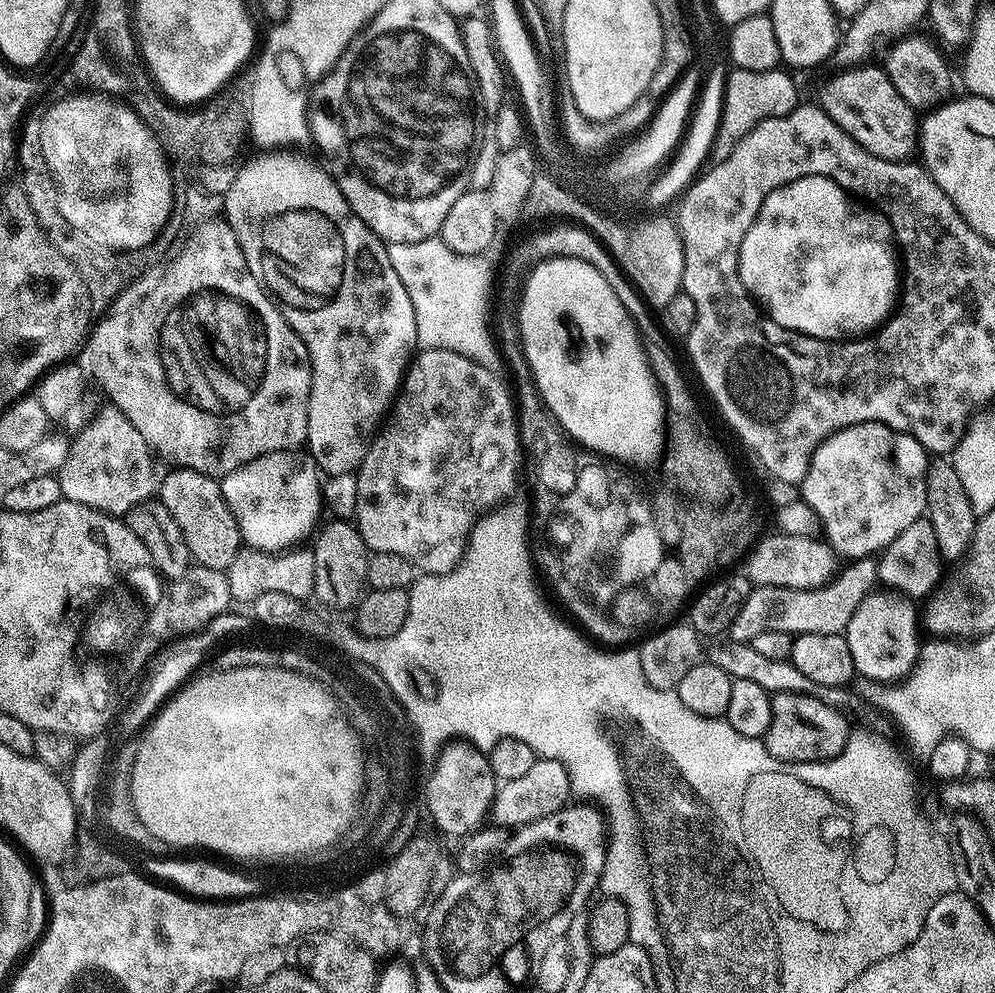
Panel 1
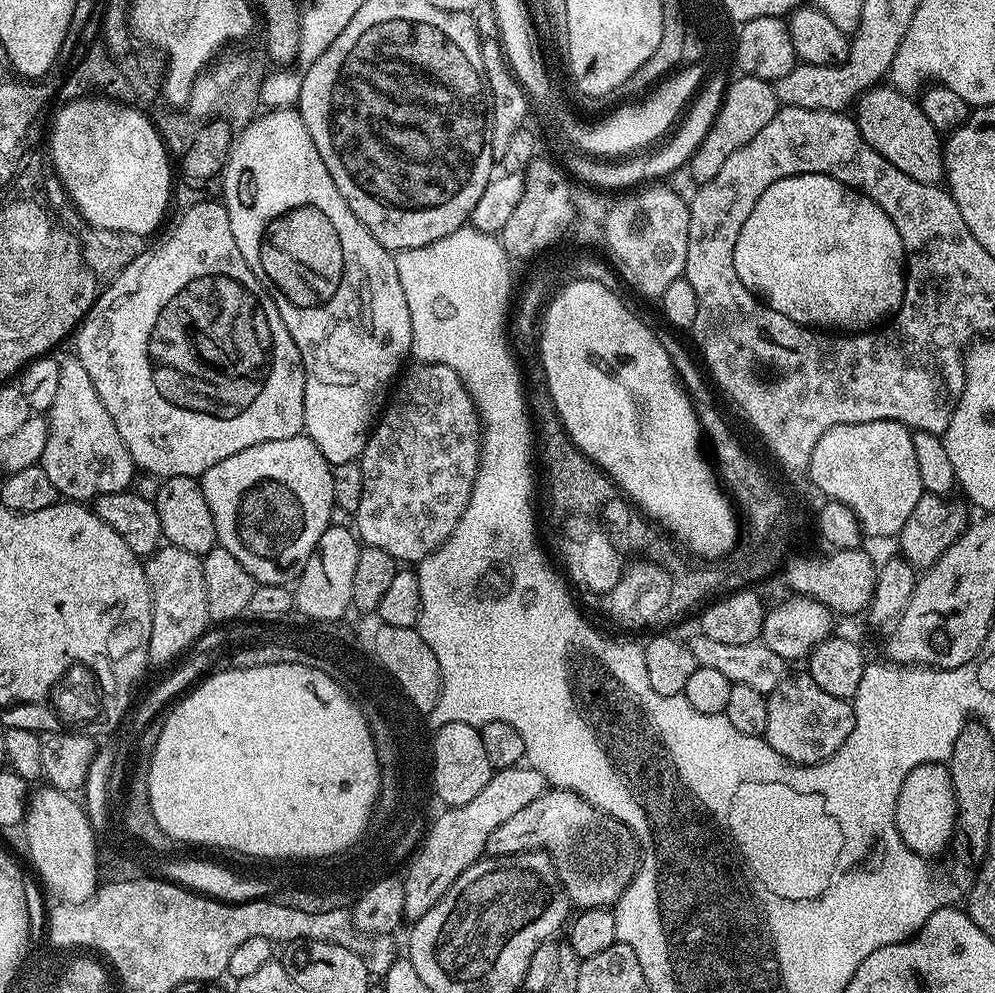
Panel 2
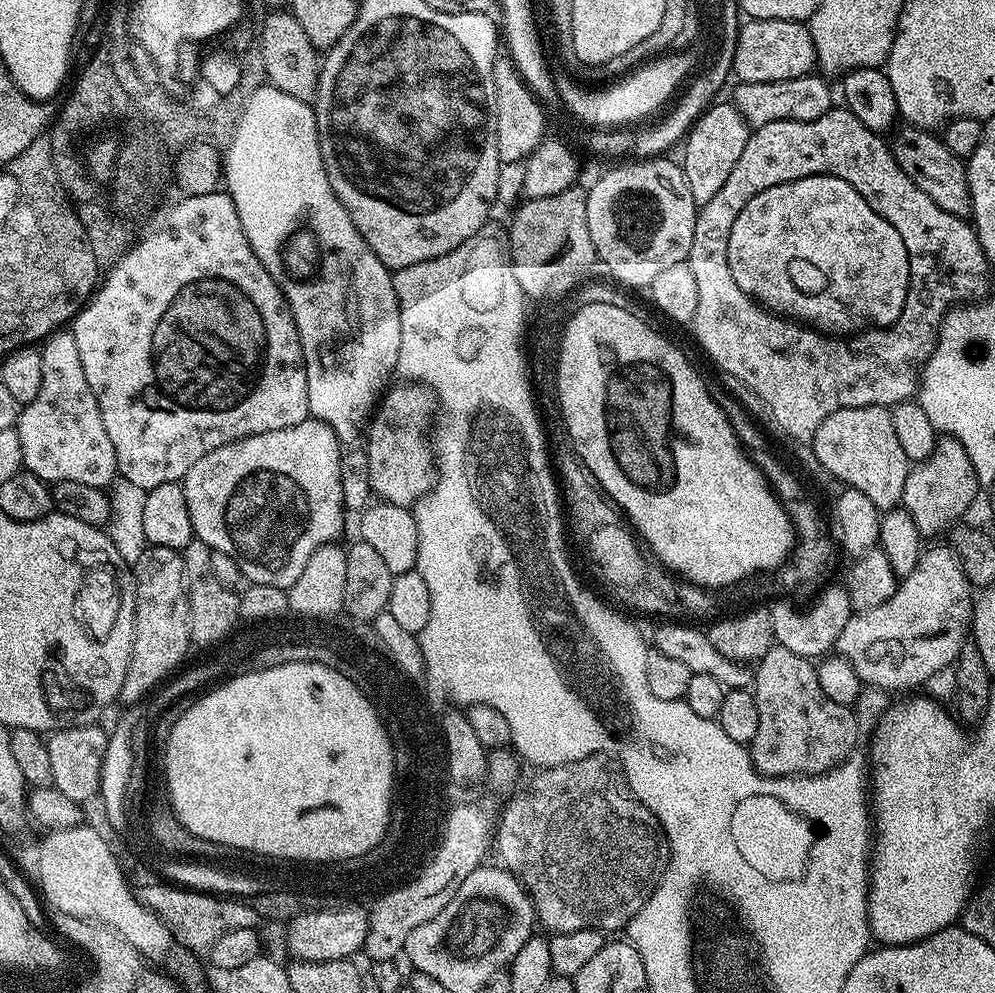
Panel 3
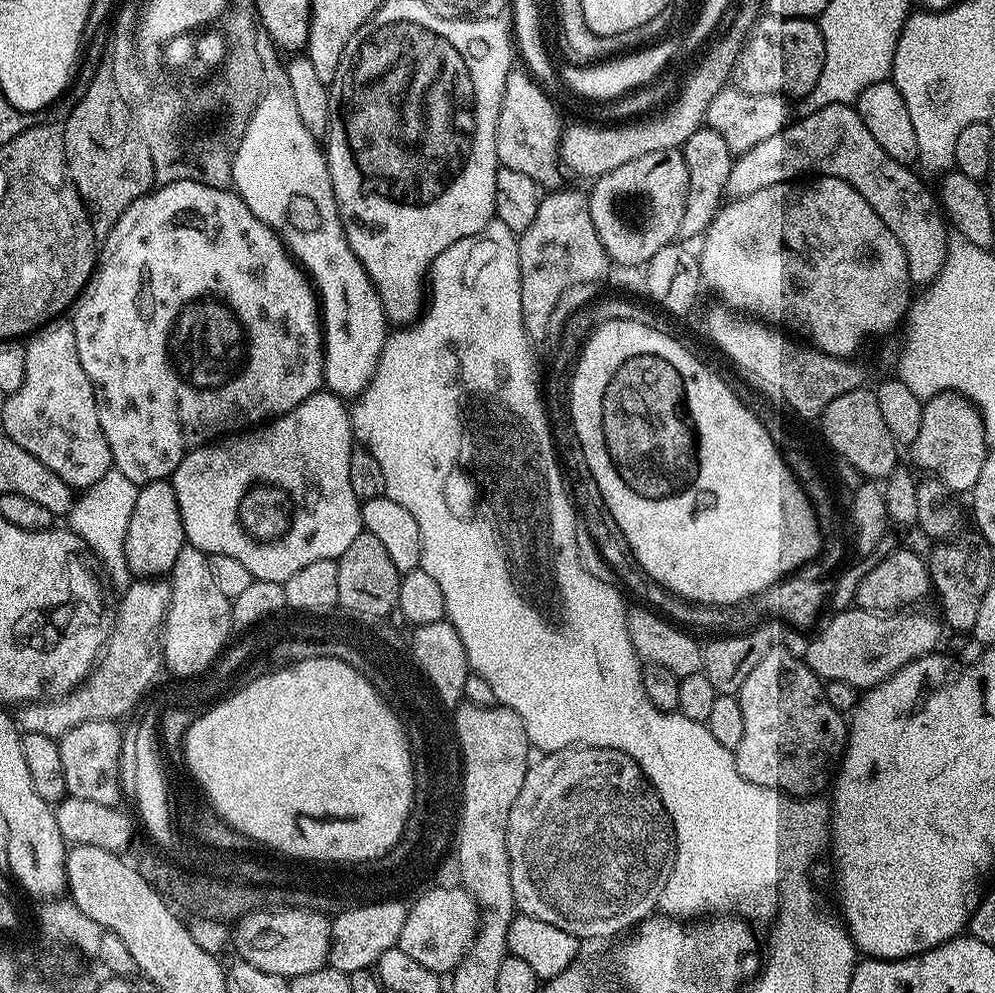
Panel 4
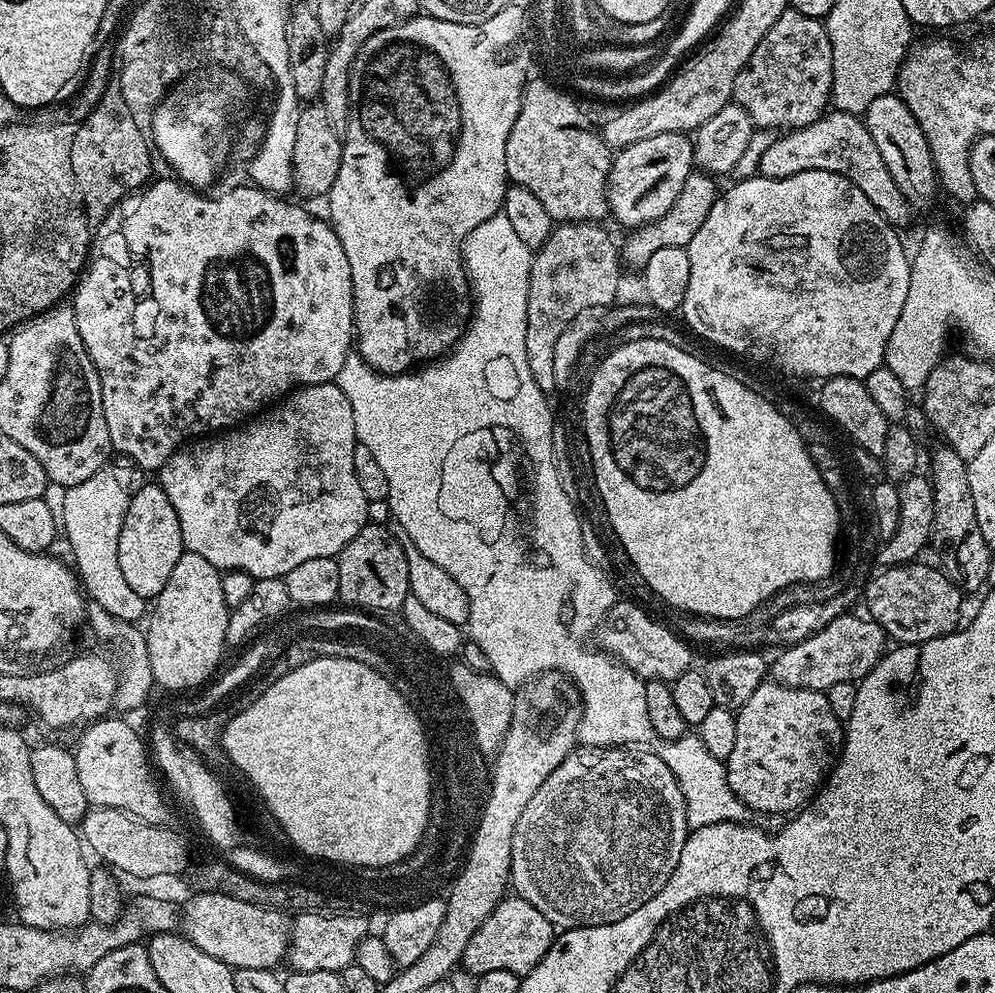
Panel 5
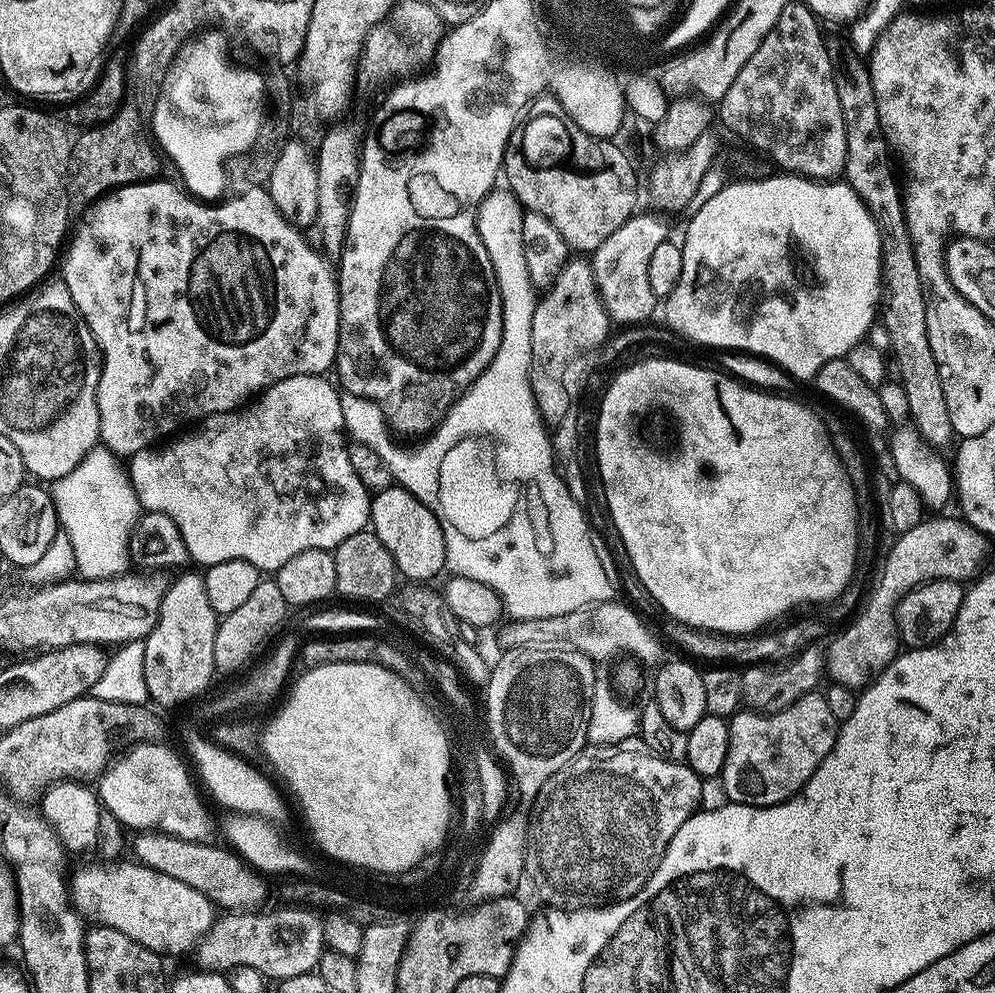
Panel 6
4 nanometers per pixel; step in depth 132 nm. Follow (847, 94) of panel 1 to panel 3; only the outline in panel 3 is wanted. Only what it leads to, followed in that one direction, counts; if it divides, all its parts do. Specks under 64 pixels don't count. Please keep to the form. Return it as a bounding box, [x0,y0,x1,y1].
[890,126,972,217]

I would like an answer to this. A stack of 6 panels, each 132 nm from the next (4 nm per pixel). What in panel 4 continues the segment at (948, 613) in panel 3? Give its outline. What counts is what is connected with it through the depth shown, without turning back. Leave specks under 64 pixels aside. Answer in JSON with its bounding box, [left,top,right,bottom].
[802,606,941,690]

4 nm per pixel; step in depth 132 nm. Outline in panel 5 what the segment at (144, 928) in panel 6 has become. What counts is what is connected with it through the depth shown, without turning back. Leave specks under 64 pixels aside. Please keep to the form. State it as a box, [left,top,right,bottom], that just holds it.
[182,892,290,969]

